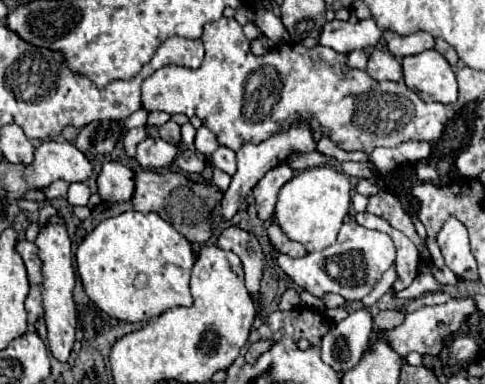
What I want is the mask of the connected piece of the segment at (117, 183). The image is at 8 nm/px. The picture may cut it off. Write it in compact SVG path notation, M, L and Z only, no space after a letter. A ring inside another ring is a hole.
M106 162L96 182L98 182L98 196L104 202L126 202L132 198L134 172L120 162Z

